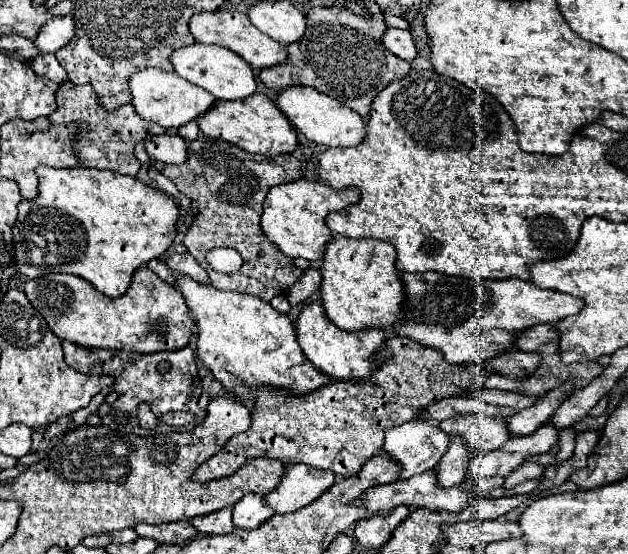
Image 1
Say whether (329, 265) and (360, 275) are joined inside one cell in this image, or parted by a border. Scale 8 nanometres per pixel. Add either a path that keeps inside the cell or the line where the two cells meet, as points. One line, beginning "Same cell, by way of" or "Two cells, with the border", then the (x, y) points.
Same cell, by way of (331, 264)

